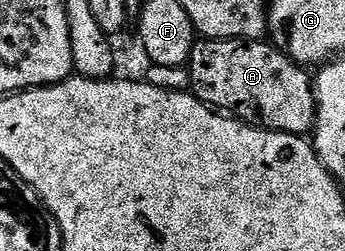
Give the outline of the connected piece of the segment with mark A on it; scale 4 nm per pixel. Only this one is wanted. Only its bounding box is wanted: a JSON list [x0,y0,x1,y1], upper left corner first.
[187,38,317,135]

